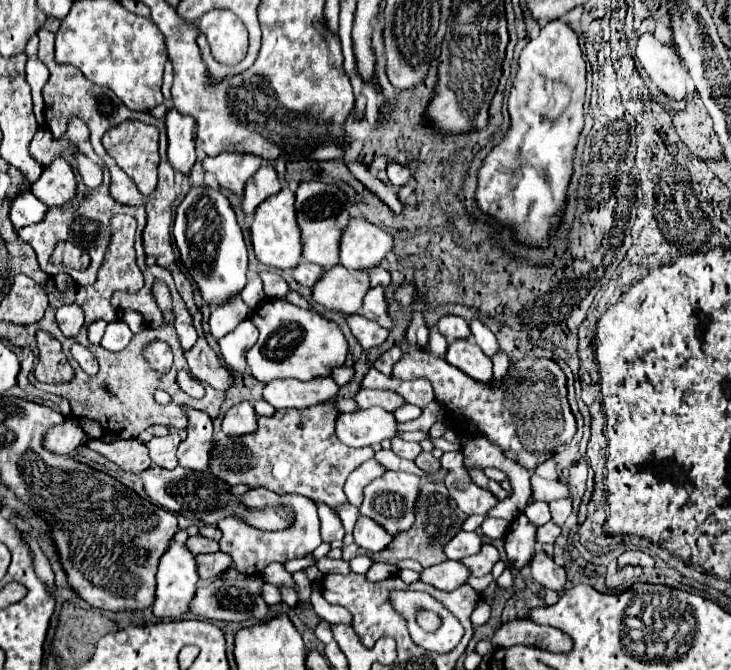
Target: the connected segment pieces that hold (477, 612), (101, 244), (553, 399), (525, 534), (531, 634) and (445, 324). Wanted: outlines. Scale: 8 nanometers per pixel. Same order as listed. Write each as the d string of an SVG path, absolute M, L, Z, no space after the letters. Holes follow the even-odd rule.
M482 600L482 604L478 604L474 608L474 612L472 612L472 624L474 626L480 626L480 624L488 622L488 618L490 618L490 606L484 604L484 600Z
M110 176L104 178L104 184L96 190L86 190L80 194L78 200L74 202L68 202L60 208L50 208L48 214L46 214L46 220L40 222L40 224L34 224L34 226L26 226L22 230L18 230L20 238L30 242L30 246L34 248L36 256L38 256L38 264L44 272L48 272L50 276L56 276L58 272L68 272L76 284L80 286L88 286L88 284L94 284L96 282L96 274L100 270L100 264L104 260L104 252L106 252L106 246L110 244L110 218L114 214L130 214L136 218L138 224L146 224L146 210L142 206L124 206L124 204L118 204L112 200L110 192L108 192L108 186L110 186ZM58 242L74 242L76 246L84 248L88 254L90 254L90 266L86 270L62 270L62 266L54 266L50 262L50 256L54 252L54 246Z
M418 348L406 352L404 358L394 364L392 376L402 380L430 380L436 400L444 404L448 418L454 420L456 428L470 430L464 434L484 434L488 440L502 446L506 456L528 470L546 462L554 448L570 442L576 432L576 422L566 398L564 372L548 358L524 358L514 362L504 384L496 390L492 390L492 384L478 384L476 380L470 380L470 376L458 372L458 368L452 368L446 360Z
M518 516L512 526L510 532L506 534L506 558L508 564L516 570L522 570L526 564L530 564L530 560L534 558L536 552L536 526L530 524L530 520L526 516Z
M528 618L502 624L492 636L492 646L496 648L510 648L516 644L534 646L548 652L568 652L572 648L572 640L564 632L558 632L558 628L550 626L538 626Z
M444 316L444 318L438 322L438 330L440 330L440 334L442 334L448 342L470 338L468 322L466 322L464 318L460 318L460 316Z

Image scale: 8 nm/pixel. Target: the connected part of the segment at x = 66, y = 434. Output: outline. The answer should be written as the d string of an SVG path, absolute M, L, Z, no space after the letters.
M66 418L64 424L52 426L44 438L42 438L42 446L58 456L64 454L74 454L76 448L82 444L84 440L84 432L82 428L78 428L78 422L74 418Z

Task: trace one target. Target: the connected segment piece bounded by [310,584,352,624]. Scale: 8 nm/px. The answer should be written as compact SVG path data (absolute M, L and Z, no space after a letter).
M314 584L314 592L312 592L312 596L310 596L310 604L312 604L312 608L316 610L316 614L318 614L322 620L330 622L330 624L352 624L352 614L350 614L346 608L342 608L342 606L328 604L328 602L322 598L322 594L320 594L320 590L316 588L316 584Z

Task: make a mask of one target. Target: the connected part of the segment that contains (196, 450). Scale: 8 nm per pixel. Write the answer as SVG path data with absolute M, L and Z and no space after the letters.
M188 408L188 436L178 448L178 462L190 470L208 470L210 454L214 448L212 420L204 412Z

